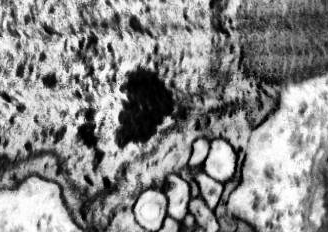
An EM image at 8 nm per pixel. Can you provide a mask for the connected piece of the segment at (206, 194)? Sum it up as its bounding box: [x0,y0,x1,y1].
[195,172,223,210]

